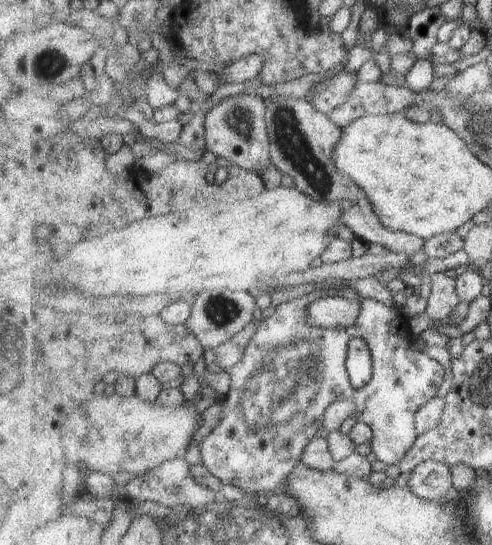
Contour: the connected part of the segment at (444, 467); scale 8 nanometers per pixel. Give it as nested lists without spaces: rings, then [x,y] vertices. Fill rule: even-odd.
[[[426,461],[411,473],[409,488],[423,500],[445,501],[454,492],[452,466],[439,461]]]

